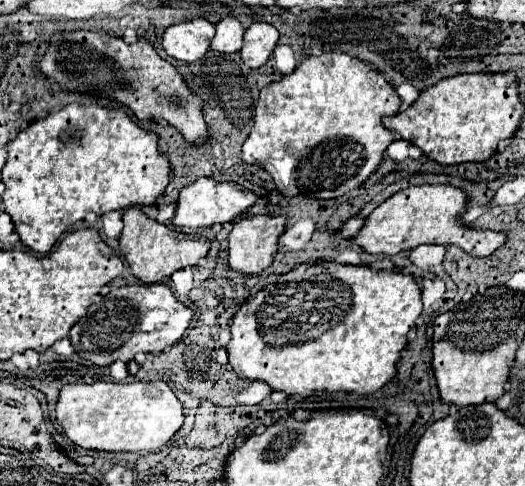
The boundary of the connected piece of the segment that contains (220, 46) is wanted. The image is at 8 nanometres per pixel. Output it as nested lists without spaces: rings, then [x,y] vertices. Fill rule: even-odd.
[[[225,16],[217,26],[217,34],[211,40],[211,48],[223,54],[233,54],[239,52],[243,46],[243,32],[245,28],[241,26],[241,22],[233,16]]]

